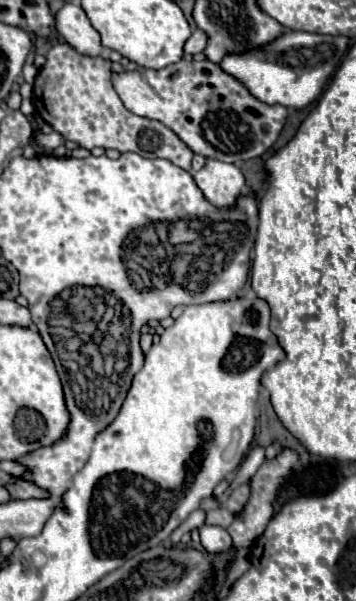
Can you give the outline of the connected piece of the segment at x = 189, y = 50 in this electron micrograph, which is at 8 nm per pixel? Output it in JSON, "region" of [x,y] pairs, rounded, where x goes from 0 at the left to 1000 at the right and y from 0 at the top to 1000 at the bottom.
{"region":[[[548,50],[548,53],[531,60],[531,67],[520,70],[520,90],[525,90],[525,93],[542,93],[542,90],[565,87],[570,77],[576,77],[576,70],[581,70],[581,60],[576,60],[565,50]]]}

